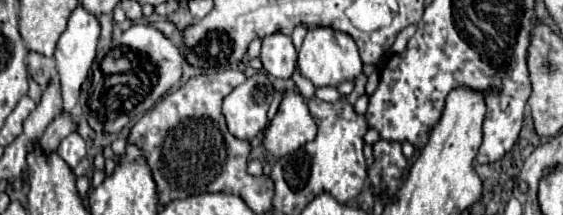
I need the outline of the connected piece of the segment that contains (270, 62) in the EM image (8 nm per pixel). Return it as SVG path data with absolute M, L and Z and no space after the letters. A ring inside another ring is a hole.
M272 33L262 39L262 53L260 61L266 73L282 79L290 79L296 69L296 49L292 45L290 35Z

